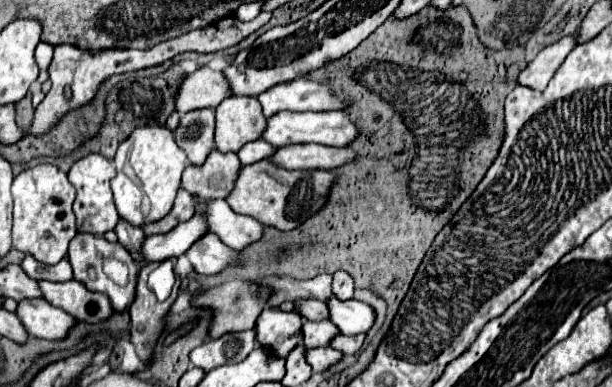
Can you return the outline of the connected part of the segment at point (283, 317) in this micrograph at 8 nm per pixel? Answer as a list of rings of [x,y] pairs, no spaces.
[[[264,307],[258,317],[258,343],[268,345],[274,355],[286,357],[302,341],[304,317],[298,311],[282,311],[278,307]]]

